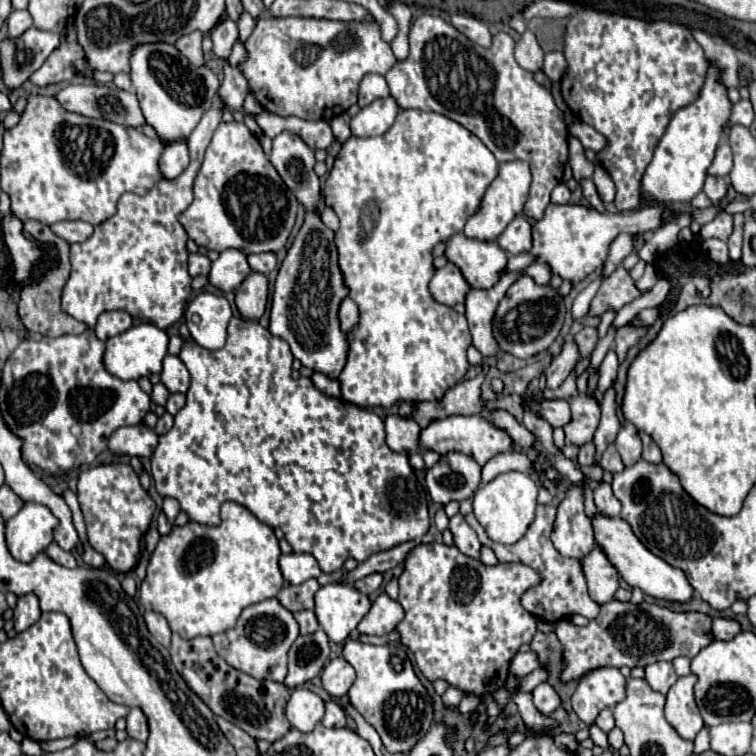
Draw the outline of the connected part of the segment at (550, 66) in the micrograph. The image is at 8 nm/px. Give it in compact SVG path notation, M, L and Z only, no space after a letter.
M549 52L549 54L545 54L543 70L545 70L545 74L551 80L559 82L561 76L563 76L563 72L565 72L565 58L563 58L563 54L561 52Z

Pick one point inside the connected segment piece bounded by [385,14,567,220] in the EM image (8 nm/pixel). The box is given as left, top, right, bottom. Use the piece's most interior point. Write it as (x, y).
(445, 72)

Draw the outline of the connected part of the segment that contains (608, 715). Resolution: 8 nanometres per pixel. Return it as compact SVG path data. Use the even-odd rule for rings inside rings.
M605 708L599 713L597 726L603 728L603 732L606 734L615 727L614 718L609 708Z

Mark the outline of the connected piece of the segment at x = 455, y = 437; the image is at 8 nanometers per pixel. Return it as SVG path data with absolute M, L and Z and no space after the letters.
M471 414L471 416L447 416L447 418L437 418L437 420L431 420L427 428L421 430L419 434L419 452L427 452L427 450L433 450L441 456L445 456L447 452L463 452L467 456L471 456L477 464L485 464L489 458L493 458L493 454L501 454L501 452L507 452L513 448L513 442L511 438L495 428L485 416L481 414Z

